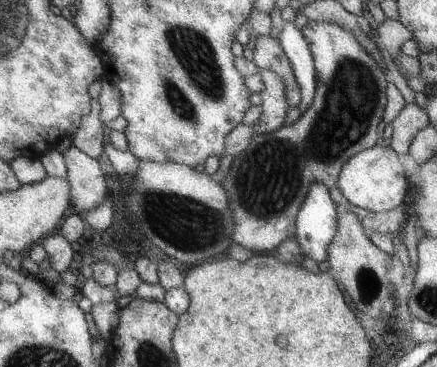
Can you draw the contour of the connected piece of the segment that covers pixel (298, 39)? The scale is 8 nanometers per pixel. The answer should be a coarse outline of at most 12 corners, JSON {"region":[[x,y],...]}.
{"region":[[283,21],[279,42],[301,91],[304,112],[316,93],[310,48],[295,21]]}

